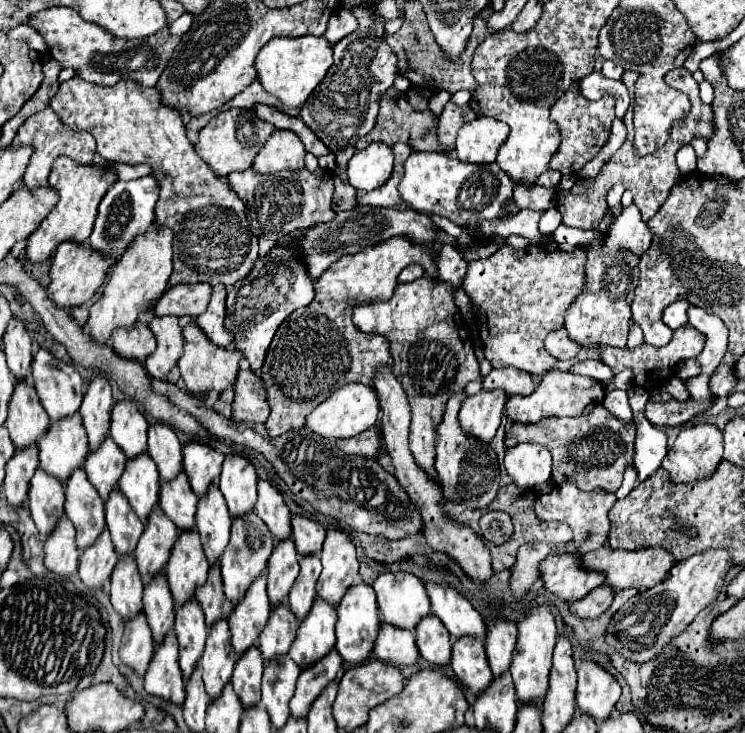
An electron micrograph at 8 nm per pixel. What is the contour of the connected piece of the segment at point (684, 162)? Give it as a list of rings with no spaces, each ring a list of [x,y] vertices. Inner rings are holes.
[[[688,145],[688,147],[682,147],[678,153],[676,153],[676,161],[678,161],[678,169],[682,175],[688,175],[696,169],[696,153],[694,149]]]

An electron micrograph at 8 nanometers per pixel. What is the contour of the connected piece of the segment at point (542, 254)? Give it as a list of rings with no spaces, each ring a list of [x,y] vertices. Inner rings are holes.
[[[552,243],[552,245],[528,245],[524,249],[500,247],[492,257],[468,263],[462,289],[472,297],[474,305],[480,309],[480,317],[478,317],[480,339],[484,343],[484,355],[494,369],[514,367],[530,373],[532,377],[540,377],[542,373],[554,367],[556,359],[544,349],[544,337],[550,331],[562,329],[568,307],[582,293],[584,277],[586,277],[584,261],[586,261],[586,253],[582,247],[574,247],[568,243],[562,245]]]

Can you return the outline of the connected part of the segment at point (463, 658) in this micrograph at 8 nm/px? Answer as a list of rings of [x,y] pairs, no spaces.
[[[462,637],[460,641],[454,641],[452,669],[456,679],[466,685],[466,689],[474,695],[482,693],[492,683],[492,671],[486,661],[484,643],[472,637]]]

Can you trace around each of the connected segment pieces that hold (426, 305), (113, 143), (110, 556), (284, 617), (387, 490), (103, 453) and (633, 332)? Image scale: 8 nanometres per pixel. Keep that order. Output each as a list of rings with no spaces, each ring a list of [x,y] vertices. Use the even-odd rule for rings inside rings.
[[[420,277],[412,283],[400,283],[390,301],[366,303],[354,309],[354,325],[366,333],[380,333],[390,341],[394,357],[394,373],[402,383],[410,409],[410,451],[424,473],[436,481],[436,425],[440,425],[446,401],[460,393],[468,381],[480,379],[480,365],[472,343],[462,343],[460,329],[464,319],[452,299],[454,287],[430,277]]]
[[[72,77],[60,85],[58,93],[50,101],[50,107],[64,121],[64,125],[92,133],[98,143],[98,155],[102,159],[122,161],[128,165],[150,165],[152,177],[156,177],[160,185],[160,197],[156,203],[156,227],[168,227],[174,233],[174,271],[170,277],[170,287],[184,283],[208,283],[212,287],[222,283],[232,287],[252,271],[252,265],[258,257],[258,237],[248,225],[244,201],[240,201],[236,191],[218,179],[196,155],[194,145],[186,137],[180,113],[164,107],[156,89],[136,85],[134,81],[120,81],[114,87],[98,87],[80,77]]]
[[[104,531],[98,537],[98,541],[80,555],[78,577],[82,579],[82,583],[88,589],[94,589],[94,591],[106,589],[106,585],[110,581],[110,575],[116,567],[116,561],[118,561],[118,555],[112,547],[110,533]]]
[[[278,605],[272,609],[270,619],[258,637],[258,649],[264,657],[264,661],[272,661],[278,655],[286,655],[292,647],[292,641],[296,639],[298,621],[294,613],[286,605]]]
[[[150,379],[154,393],[168,397],[176,407],[188,411],[196,421],[200,421],[212,435],[230,439],[234,443],[248,445],[262,453],[276,469],[280,479],[292,489],[292,493],[304,501],[308,501],[314,509],[324,513],[326,517],[334,517],[336,521],[344,523],[346,527],[370,535],[382,535],[386,539],[404,539],[416,531],[424,531],[424,521],[420,511],[400,483],[396,481],[394,473],[386,471],[376,459],[360,457],[360,455],[344,455],[332,439],[324,439],[308,429],[288,431],[278,439],[272,439],[264,425],[256,423],[236,423],[218,415],[214,409],[204,405],[202,397],[192,397],[184,393],[172,383]]]
[[[106,437],[100,449],[88,453],[84,461],[84,471],[88,475],[88,481],[94,485],[94,489],[100,493],[104,501],[108,501],[110,493],[116,489],[116,483],[122,477],[126,465],[124,453],[116,447],[118,445],[112,443],[110,437]]]
[[[632,321],[632,325],[630,325],[630,335],[628,335],[628,343],[626,343],[626,347],[628,349],[634,349],[634,347],[638,347],[640,343],[644,343],[644,335],[642,335],[642,329]]]

